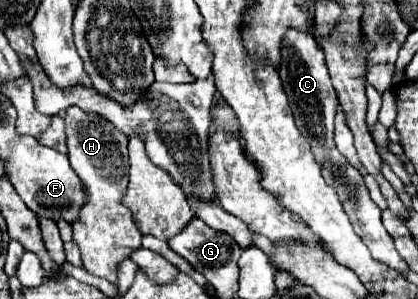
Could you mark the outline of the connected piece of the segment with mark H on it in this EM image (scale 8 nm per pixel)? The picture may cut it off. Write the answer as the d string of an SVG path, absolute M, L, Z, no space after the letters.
M64 117L64 121L70 165L80 177L86 193L80 217L72 223L72 241L80 247L88 273L116 283L118 263L128 259L142 241L142 233L136 227L132 213L122 205L122 195L128 187L128 137L104 117Z

